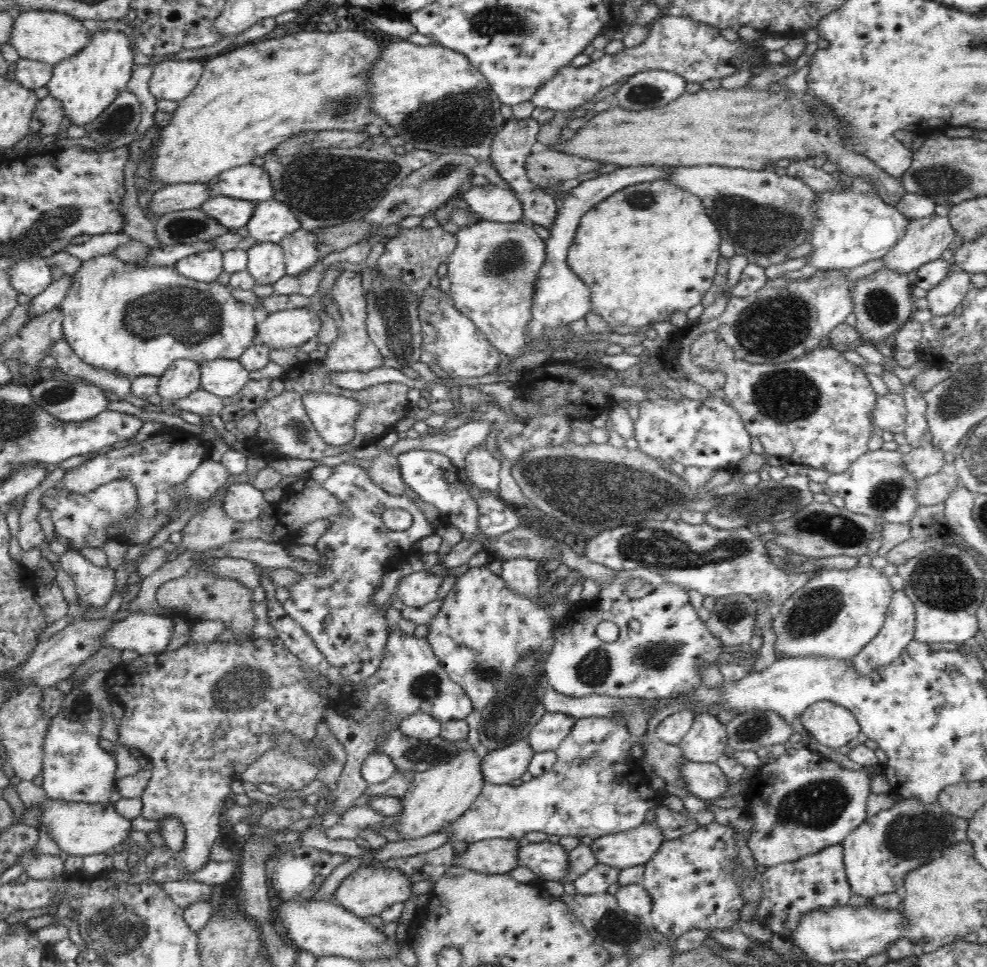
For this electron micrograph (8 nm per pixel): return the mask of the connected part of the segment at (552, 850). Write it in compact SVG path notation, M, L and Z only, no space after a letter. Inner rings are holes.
M543 841L529 843L518 849L516 855L520 866L527 866L540 879L563 882L569 873L567 851L559 843Z

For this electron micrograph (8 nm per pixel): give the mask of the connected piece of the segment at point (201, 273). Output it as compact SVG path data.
M215 248L189 254L175 262L175 269L182 276L198 282L216 281L223 271L223 254Z

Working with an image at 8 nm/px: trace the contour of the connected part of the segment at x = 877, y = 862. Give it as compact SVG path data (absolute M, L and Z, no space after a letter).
M908 798L900 803L894 804L888 810L881 810L876 816L867 818L854 832L851 832L843 842L844 864L848 882L850 883L852 894L863 896L869 900L872 897L903 890L903 880L906 873L919 867L921 864L933 858L944 855L945 850L956 844L954 838L954 825L956 816L946 812L938 802L924 804L922 801L910 800Z

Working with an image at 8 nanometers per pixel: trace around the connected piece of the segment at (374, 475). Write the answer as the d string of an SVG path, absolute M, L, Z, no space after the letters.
M389 452L380 454L371 461L371 466L367 469L372 482L392 496L402 496L406 490L406 483L397 464L397 456L398 454Z

